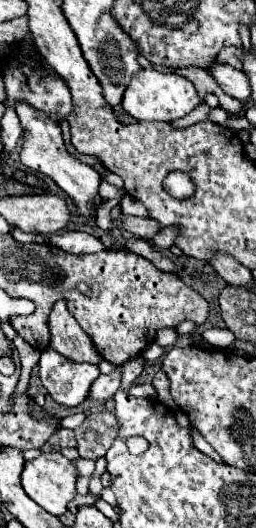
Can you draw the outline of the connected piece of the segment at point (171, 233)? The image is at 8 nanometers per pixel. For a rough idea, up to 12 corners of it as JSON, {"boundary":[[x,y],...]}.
{"boundary":[[178,226],[160,230],[152,238],[158,250],[170,250],[176,242]]}

